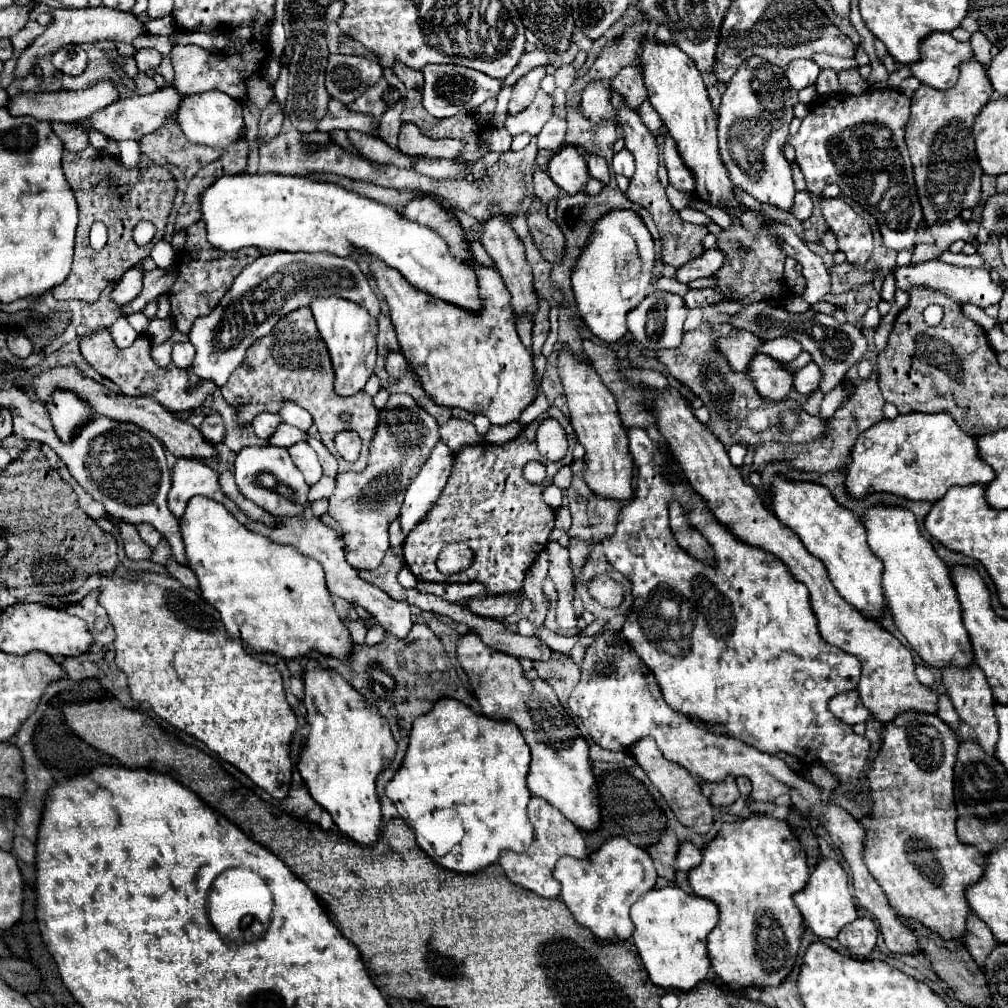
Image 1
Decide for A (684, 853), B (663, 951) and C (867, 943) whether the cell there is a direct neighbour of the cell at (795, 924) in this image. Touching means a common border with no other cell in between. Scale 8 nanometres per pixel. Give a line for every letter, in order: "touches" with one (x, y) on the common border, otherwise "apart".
A: touches (698, 863)
B: touches (713, 926)
C: apart

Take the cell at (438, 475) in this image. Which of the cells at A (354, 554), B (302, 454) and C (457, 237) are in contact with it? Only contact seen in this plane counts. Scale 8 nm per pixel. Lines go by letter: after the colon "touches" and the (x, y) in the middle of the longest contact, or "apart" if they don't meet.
A: touches (415, 477)
B: apart
C: apart

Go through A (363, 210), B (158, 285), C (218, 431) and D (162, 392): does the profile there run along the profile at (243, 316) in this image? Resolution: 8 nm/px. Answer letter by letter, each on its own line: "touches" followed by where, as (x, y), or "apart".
A: touches (306, 252)
B: apart
C: apart
D: touches (211, 380)

